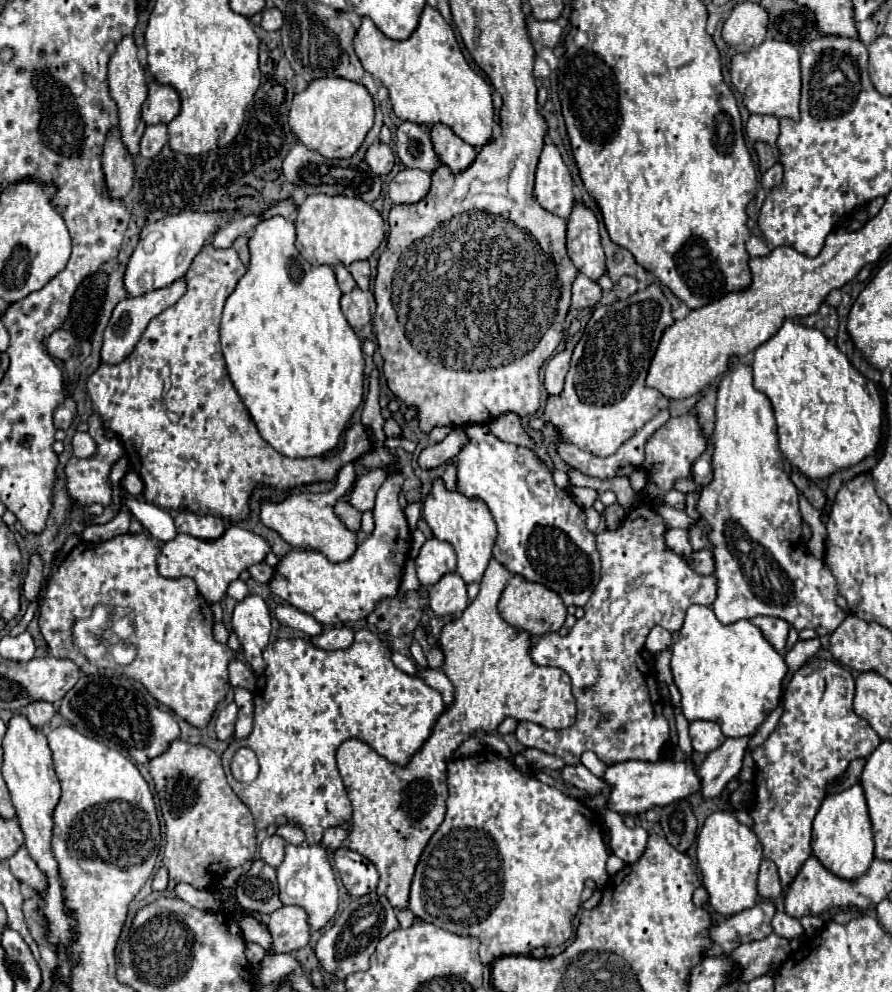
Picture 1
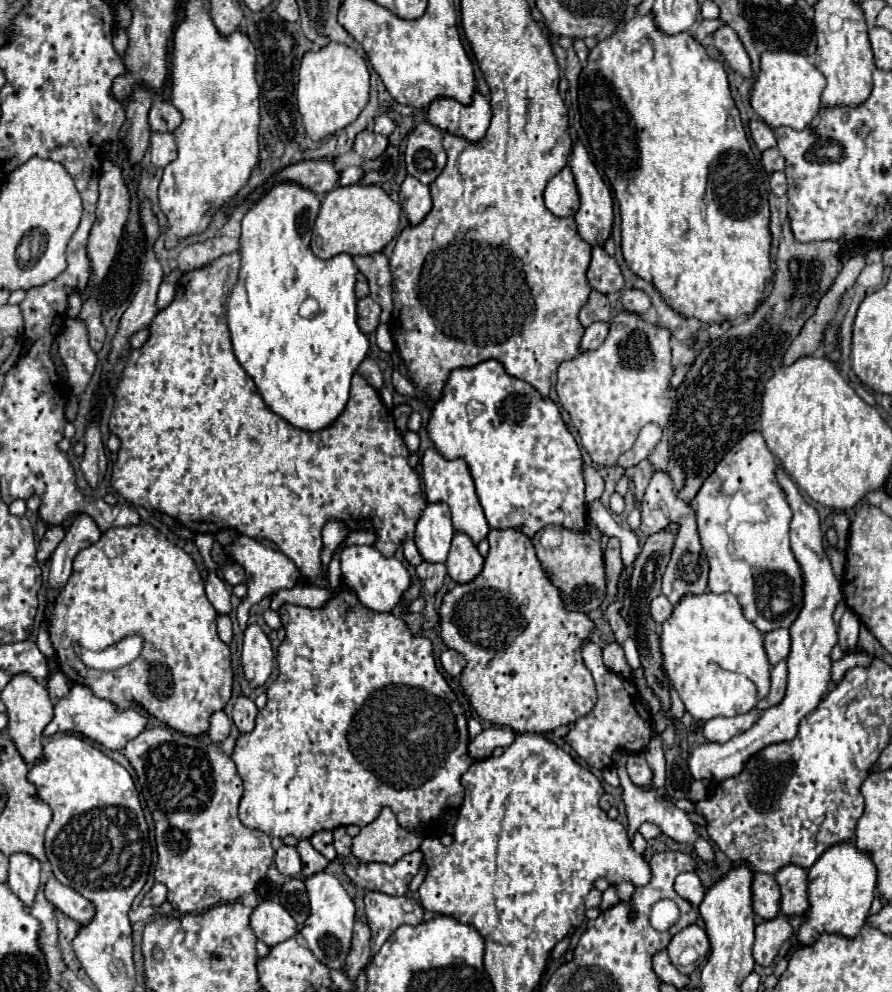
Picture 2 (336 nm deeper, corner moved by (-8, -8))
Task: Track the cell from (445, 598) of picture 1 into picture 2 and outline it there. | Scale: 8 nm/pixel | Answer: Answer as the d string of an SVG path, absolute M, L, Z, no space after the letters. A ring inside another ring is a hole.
M456 532L452 538L450 556L446 560L446 568L452 580L460 584L474 580L480 574L482 564L484 558L480 556L478 546L470 540L470 536L466 536L464 532Z

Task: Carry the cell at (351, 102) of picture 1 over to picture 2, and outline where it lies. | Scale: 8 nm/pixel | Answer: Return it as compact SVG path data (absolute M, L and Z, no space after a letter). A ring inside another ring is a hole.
M326 44L316 52L306 52L300 64L300 80L296 86L296 104L302 114L304 128L312 140L322 140L354 122L368 102L370 72L364 58L350 46Z

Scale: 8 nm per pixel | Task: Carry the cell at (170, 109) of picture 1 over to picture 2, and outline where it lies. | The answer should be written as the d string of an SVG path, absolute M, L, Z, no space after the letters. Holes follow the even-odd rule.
M156 98L150 108L148 122L154 132L172 132L182 122L182 114L170 102Z

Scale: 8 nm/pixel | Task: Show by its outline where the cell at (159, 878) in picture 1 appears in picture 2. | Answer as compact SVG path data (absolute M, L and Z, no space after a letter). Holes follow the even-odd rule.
M156 882L156 884L146 892L142 904L144 904L144 906L160 906L162 902L166 902L166 894L168 894L166 886L160 884L160 882Z

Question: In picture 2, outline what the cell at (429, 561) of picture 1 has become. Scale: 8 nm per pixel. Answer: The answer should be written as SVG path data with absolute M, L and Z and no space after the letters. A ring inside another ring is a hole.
M446 502L426 504L416 524L416 546L426 562L446 562L454 536L450 508Z

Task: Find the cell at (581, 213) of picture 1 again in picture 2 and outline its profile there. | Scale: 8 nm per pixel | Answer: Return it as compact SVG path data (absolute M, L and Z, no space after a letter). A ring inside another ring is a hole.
M576 140L574 148L572 148L572 156L570 156L570 168L572 174L576 178L576 186L580 192L580 210L576 212L576 224L578 224L578 234L590 244L590 246L600 246L606 242L606 238L610 236L612 230L612 220L614 220L614 212L612 212L612 194L606 186L606 182L602 180L600 172L596 170L596 166L592 164L584 144L580 140Z

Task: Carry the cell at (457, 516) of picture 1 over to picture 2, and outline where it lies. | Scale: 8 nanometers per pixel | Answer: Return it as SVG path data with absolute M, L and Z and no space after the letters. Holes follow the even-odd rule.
M428 448L422 458L422 480L424 480L424 492L428 502L446 502L452 512L452 524L458 532L466 532L474 544L478 544L482 538L488 536L490 526L486 524L480 500L474 490L474 480L470 476L468 464L462 458L446 460L436 448Z

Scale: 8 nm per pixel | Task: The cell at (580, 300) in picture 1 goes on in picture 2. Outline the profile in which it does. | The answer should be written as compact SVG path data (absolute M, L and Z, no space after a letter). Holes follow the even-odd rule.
M602 246L592 250L592 264L588 268L590 286L602 294L612 294L624 288L622 272L612 256L604 252Z

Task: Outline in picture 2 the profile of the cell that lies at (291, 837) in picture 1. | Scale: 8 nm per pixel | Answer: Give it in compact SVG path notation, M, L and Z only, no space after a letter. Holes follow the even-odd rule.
M300 840L300 844L296 846L298 848L298 854L302 858L302 872L300 876L314 876L314 872L322 872L326 866L328 866L328 860L316 852L310 844L310 840Z

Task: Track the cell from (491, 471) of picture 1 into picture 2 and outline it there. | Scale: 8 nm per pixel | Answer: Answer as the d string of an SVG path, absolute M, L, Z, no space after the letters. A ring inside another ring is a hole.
M490 358L470 368L452 370L440 400L434 402L430 410L426 428L430 440L444 458L466 460L490 528L520 528L532 538L548 524L562 524L570 530L582 530L586 524L584 462L572 432L562 420L558 406L550 398L544 398L534 386L506 374L502 362ZM472 402L480 406L474 414L470 412Z

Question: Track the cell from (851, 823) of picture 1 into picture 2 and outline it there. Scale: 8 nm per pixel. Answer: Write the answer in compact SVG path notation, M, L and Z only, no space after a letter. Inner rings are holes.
M852 842L828 848L808 870L810 910L804 912L804 922L798 928L796 936L798 944L810 946L824 932L854 938L862 930L870 914L874 890L876 890L876 868L870 860L870 854L860 852Z

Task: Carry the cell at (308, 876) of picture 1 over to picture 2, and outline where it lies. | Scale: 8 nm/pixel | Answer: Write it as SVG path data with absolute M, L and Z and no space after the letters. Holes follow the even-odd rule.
M318 872L306 878L306 888L310 898L310 916L306 920L302 936L318 962L328 966L330 970L342 970L346 964L346 956L352 948L350 940L352 940L352 926L354 926L354 900L342 888L336 876L328 872Z

